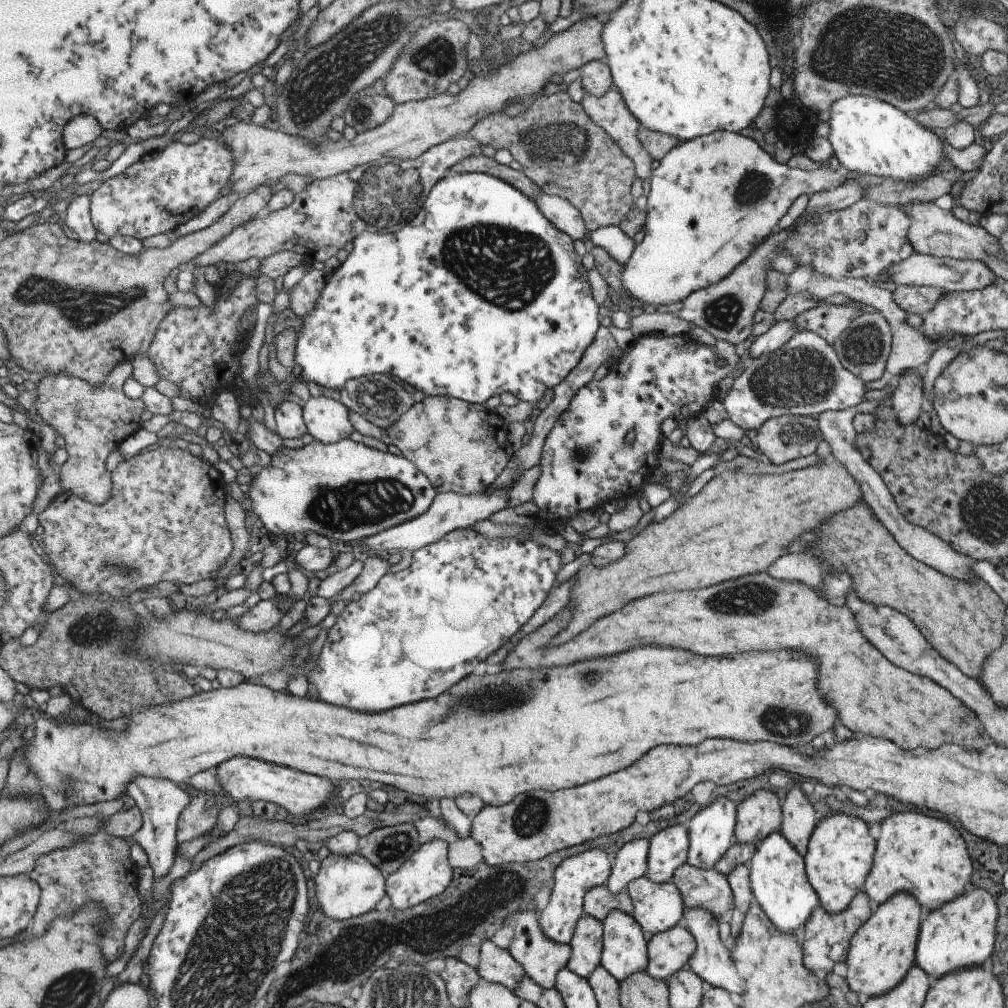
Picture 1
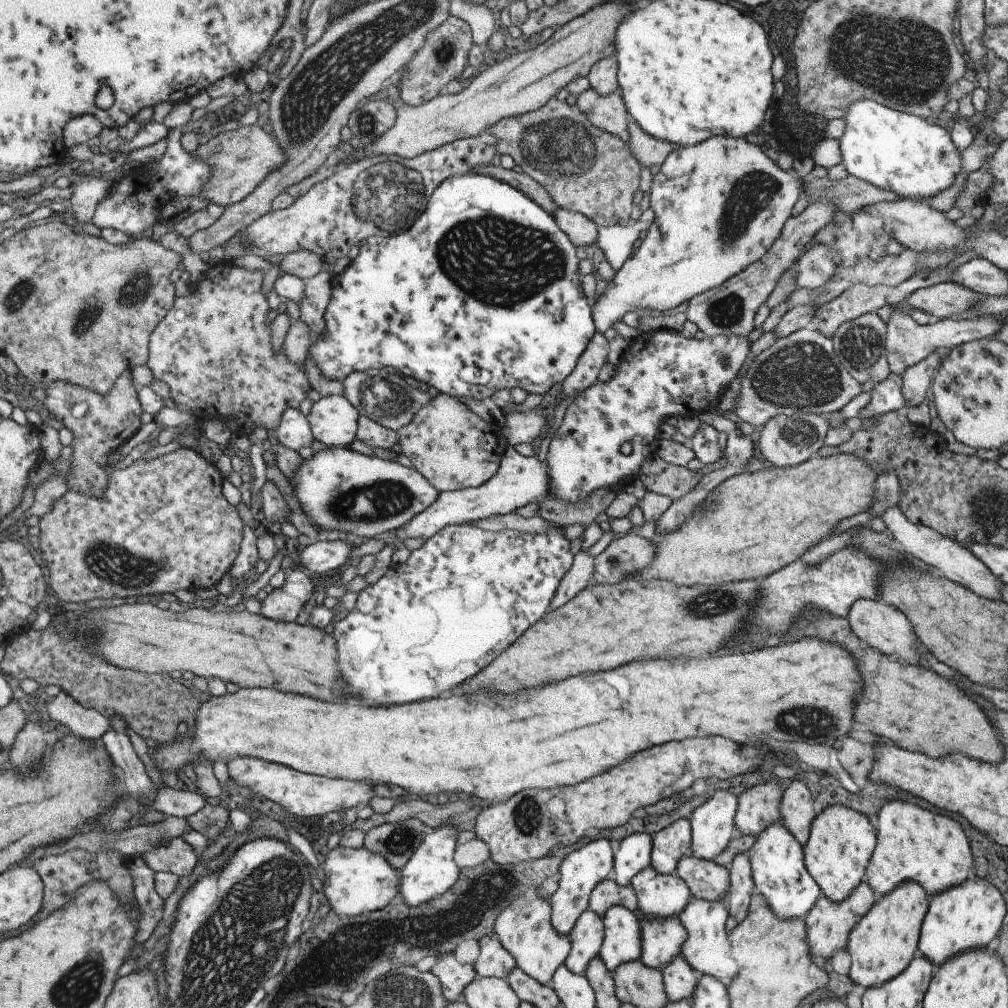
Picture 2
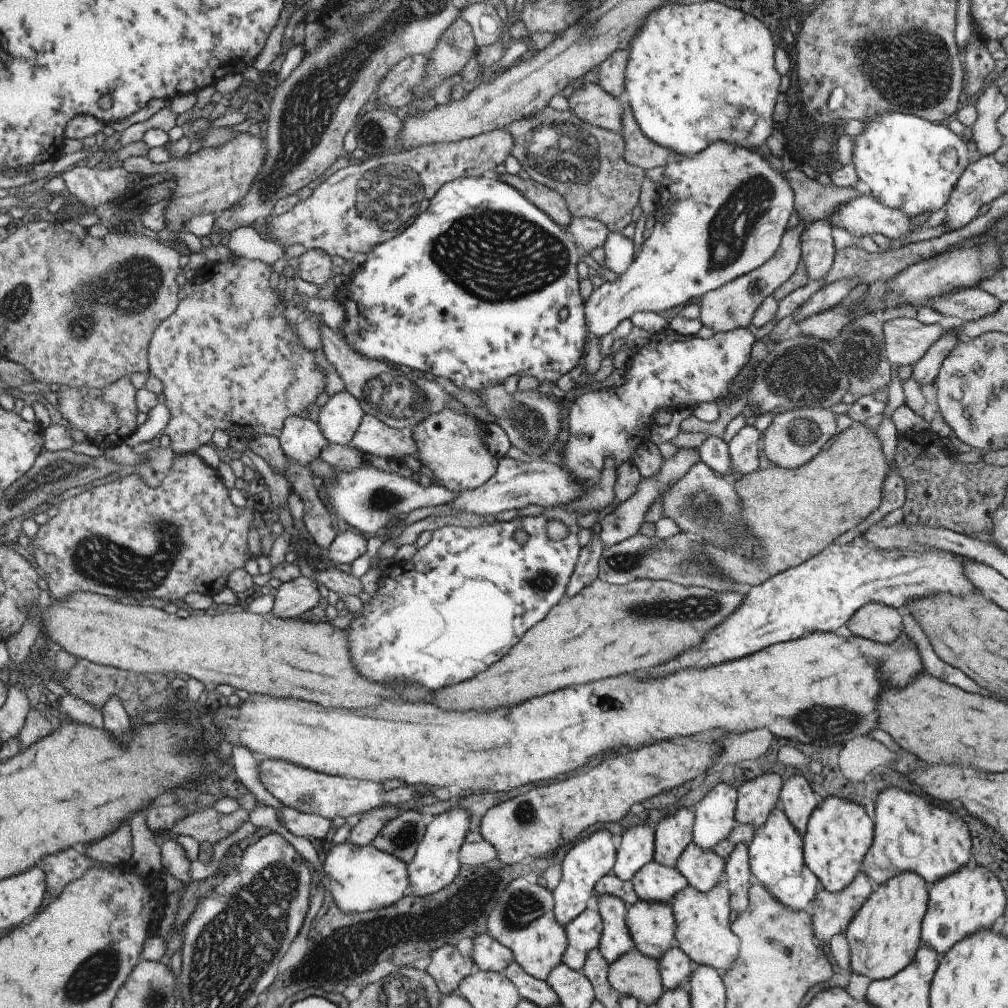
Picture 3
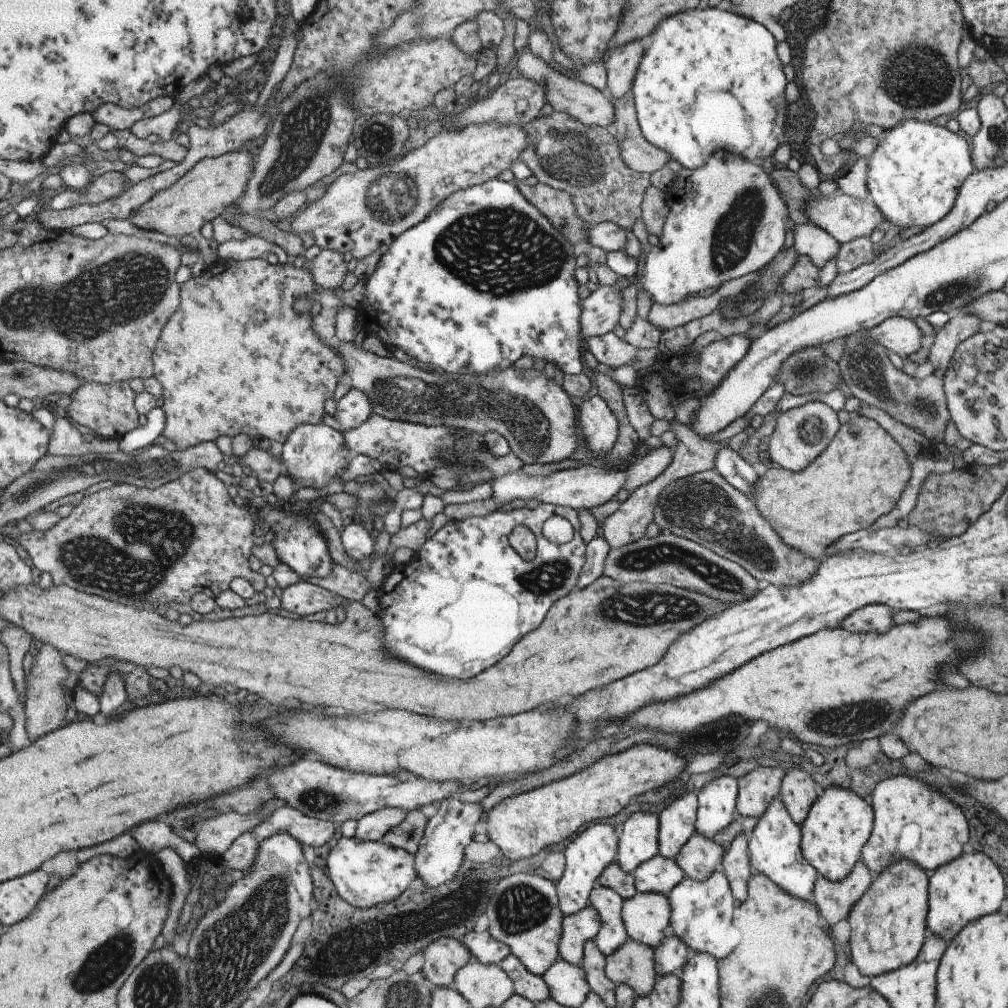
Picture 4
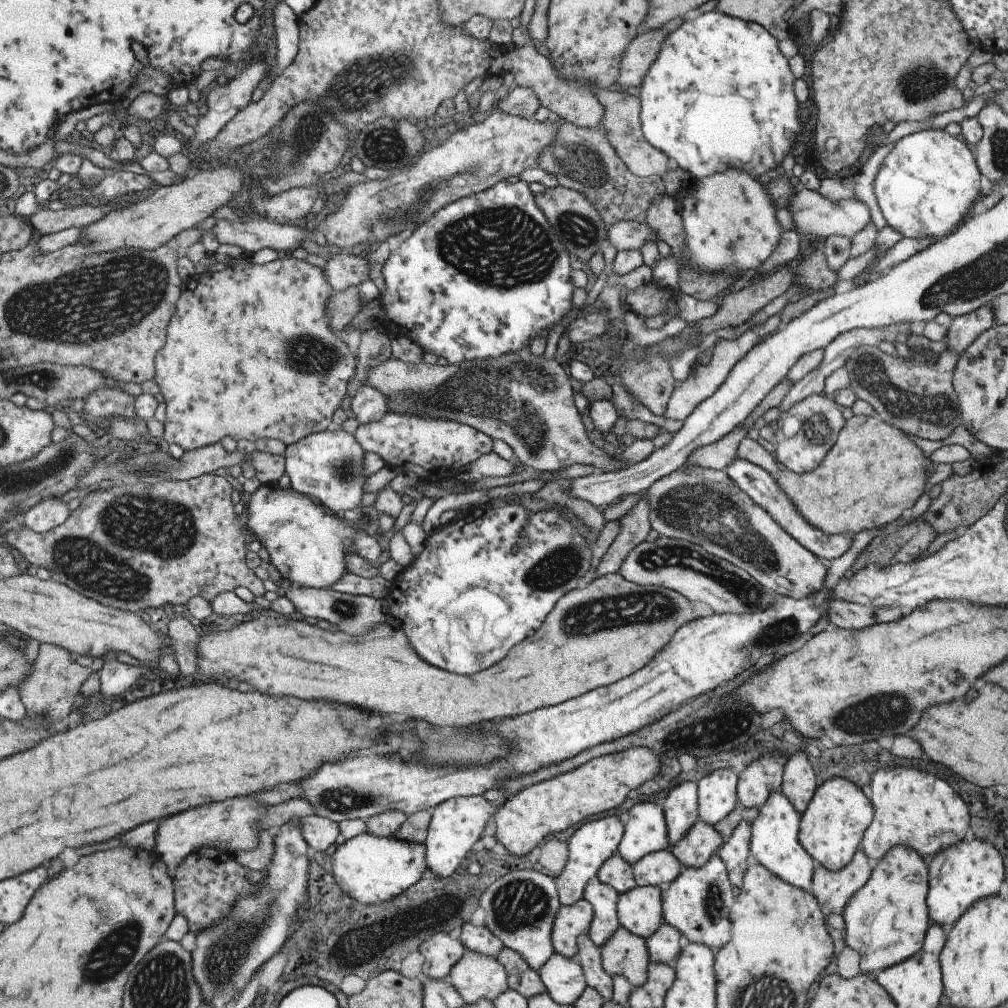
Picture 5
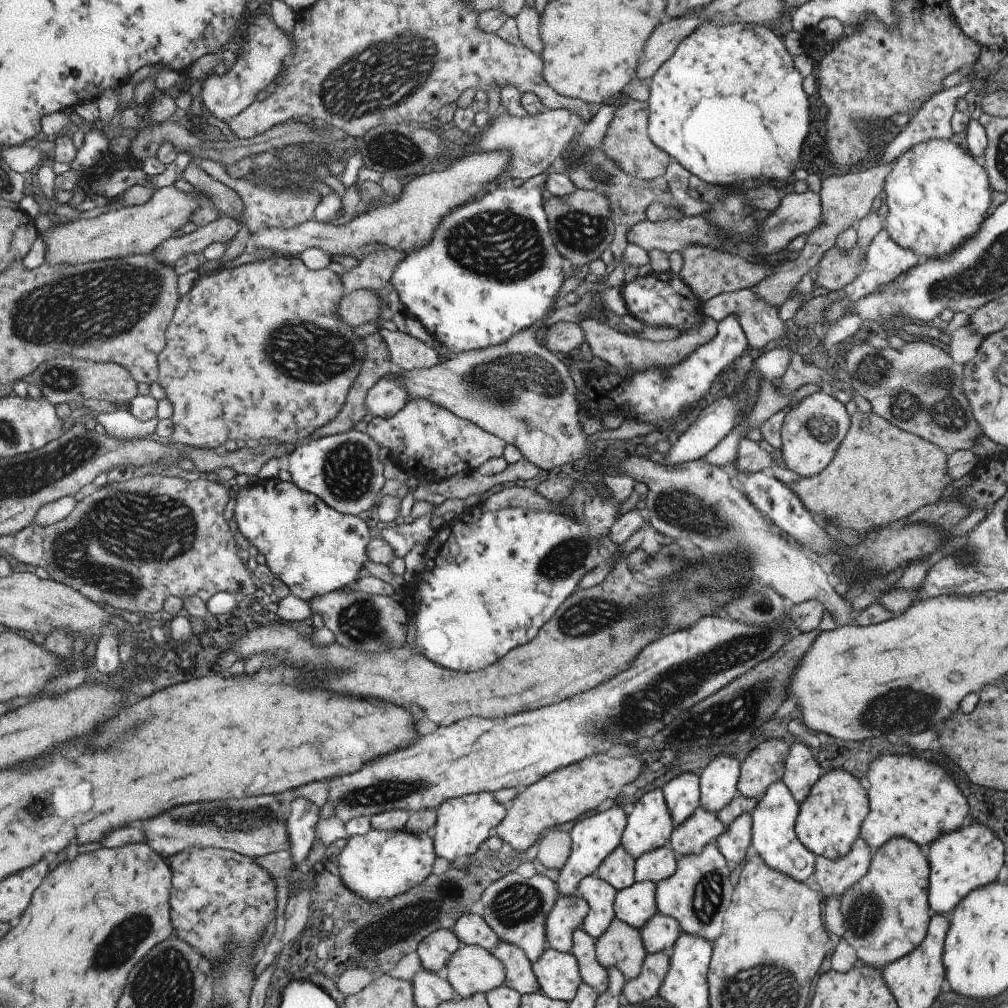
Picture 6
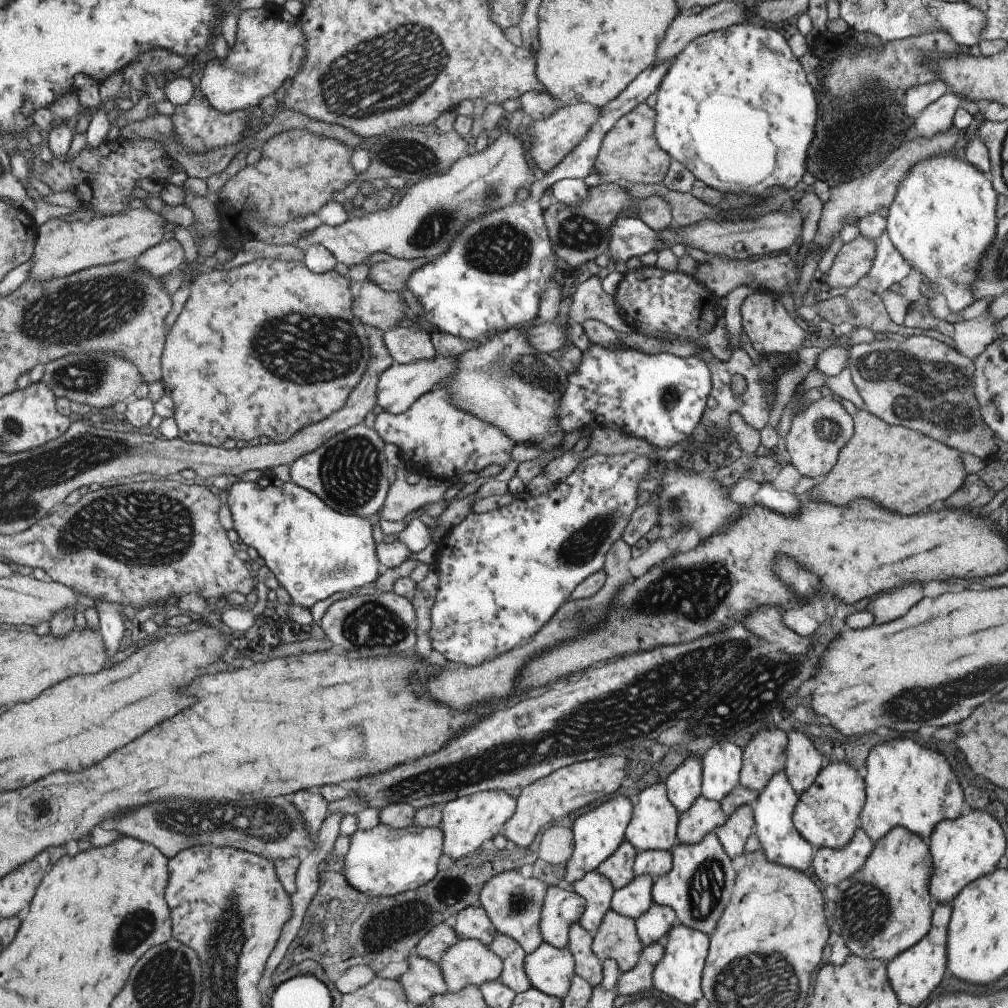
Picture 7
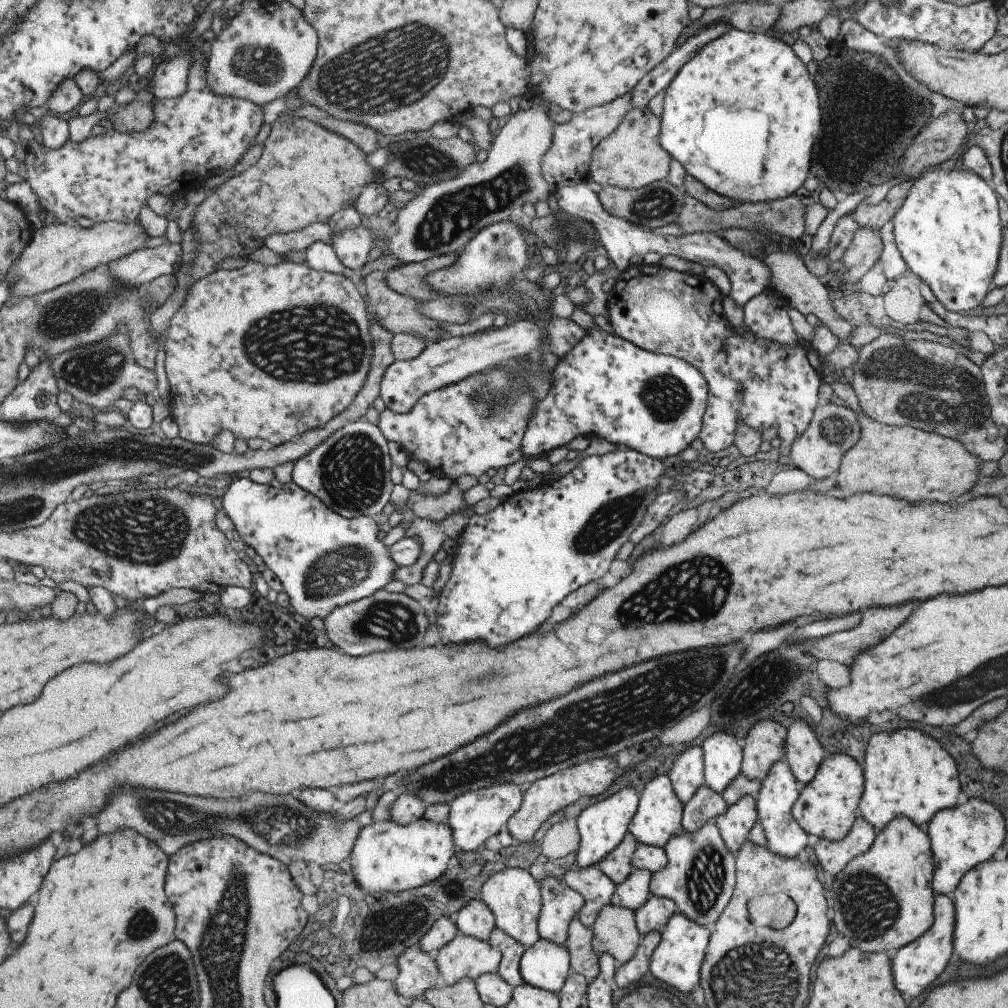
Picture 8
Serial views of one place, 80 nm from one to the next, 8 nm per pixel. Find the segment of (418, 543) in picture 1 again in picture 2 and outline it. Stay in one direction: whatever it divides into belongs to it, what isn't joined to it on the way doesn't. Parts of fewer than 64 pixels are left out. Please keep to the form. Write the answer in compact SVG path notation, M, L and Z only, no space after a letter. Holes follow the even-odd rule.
M511 446L505 447L498 469L489 480L478 487L469 487L451 492L440 492L425 510L416 514L408 523L401 528L393 530L384 536L386 542L392 540L397 546L405 538L419 537L427 540L444 526L462 525L471 520L481 520L487 516L507 514L529 502L539 504L543 499L550 496L550 476L546 462L541 462L536 454L530 457L519 455Z

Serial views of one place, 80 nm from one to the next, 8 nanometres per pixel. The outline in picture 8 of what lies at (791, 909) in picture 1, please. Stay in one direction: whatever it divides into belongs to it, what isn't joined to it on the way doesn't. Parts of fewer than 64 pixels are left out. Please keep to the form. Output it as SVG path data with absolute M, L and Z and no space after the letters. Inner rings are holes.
M776 760L765 773L760 782L759 790L755 796L758 820L764 830L766 845L773 854L783 855L787 858L799 858L803 855L803 848L810 846L813 848L815 839L809 836L791 816L791 807L797 800L799 784L793 776L788 764L781 760Z

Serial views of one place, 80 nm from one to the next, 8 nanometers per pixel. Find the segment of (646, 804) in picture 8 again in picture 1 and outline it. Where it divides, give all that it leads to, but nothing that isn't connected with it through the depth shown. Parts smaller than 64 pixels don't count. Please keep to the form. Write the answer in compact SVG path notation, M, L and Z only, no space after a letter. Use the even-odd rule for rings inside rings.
M643 838L628 841L611 858L605 886L614 895L621 894L629 881L646 874L648 842Z

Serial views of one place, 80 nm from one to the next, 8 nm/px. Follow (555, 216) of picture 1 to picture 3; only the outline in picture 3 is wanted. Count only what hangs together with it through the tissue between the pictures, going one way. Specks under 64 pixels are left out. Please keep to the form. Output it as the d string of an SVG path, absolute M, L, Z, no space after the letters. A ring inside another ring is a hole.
M573 217L565 232L569 232L575 238L575 242L589 252L593 248L601 248L611 230L599 219Z

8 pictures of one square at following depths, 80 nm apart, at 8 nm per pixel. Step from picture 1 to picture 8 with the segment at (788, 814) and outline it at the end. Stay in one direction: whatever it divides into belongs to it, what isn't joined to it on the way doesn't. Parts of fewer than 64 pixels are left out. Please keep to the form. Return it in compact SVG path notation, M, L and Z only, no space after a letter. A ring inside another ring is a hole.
M794 718L786 728L784 760L799 786L808 783L824 759L824 748L813 729L803 720Z

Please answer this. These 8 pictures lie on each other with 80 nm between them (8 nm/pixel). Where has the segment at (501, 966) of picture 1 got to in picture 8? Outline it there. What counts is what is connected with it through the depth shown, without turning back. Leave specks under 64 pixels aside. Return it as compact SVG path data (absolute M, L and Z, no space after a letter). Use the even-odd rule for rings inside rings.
M481 899L468 900L455 916L459 933L487 941L494 924L493 913Z

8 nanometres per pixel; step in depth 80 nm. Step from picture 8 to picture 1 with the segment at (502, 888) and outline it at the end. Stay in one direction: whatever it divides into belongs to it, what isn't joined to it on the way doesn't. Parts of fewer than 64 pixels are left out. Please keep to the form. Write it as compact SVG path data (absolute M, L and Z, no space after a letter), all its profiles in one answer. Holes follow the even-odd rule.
M521 909L509 913L502 921L502 924L512 930L512 937L507 945L507 952L516 960L527 975L535 984L541 988L554 988L555 977L560 968L566 966L569 960L571 947L568 944L561 944L549 940L541 930L538 923L539 912L531 909Z

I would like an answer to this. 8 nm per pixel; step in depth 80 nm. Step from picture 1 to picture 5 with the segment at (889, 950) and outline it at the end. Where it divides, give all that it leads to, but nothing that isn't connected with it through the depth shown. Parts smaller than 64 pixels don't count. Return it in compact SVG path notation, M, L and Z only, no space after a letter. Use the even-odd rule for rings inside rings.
M892 846L877 859L867 884L855 891L842 910L844 928L841 939L859 955L861 973L874 975L881 969L900 963L921 948L929 925L926 907L928 870L925 860L911 847Z

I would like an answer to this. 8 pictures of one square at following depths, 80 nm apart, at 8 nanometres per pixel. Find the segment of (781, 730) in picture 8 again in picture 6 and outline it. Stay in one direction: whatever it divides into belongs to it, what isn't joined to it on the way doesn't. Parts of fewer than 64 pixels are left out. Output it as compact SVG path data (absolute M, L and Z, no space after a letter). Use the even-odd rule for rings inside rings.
M782 739L758 742L740 762L738 794L758 800L769 784L782 778L787 751L787 743Z

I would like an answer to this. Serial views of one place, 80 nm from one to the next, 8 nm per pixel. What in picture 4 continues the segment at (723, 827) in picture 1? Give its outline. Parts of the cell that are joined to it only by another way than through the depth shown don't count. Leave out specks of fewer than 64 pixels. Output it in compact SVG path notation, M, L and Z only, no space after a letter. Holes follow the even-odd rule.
M716 773L715 776L707 779L696 793L696 821L694 830L706 837L712 838L718 830L722 830L736 816L736 778Z

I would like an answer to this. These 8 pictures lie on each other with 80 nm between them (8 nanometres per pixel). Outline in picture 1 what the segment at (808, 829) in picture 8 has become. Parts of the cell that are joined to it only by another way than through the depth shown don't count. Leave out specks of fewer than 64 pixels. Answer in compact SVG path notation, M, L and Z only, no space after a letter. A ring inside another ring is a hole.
M831 813L824 815L815 828L811 831L806 851L802 856L804 871L811 888L815 891L818 904L830 915L842 913L858 890L863 888L865 877L871 866L872 856L875 848L875 841L869 835L869 830L863 820L845 813Z

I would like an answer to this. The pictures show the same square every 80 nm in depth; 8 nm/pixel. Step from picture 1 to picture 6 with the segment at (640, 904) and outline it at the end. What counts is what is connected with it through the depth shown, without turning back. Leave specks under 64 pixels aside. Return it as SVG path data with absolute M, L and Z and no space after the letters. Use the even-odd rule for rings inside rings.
M667 845L638 856L634 859L634 880L656 883L667 878L675 870L676 857L677 854Z

